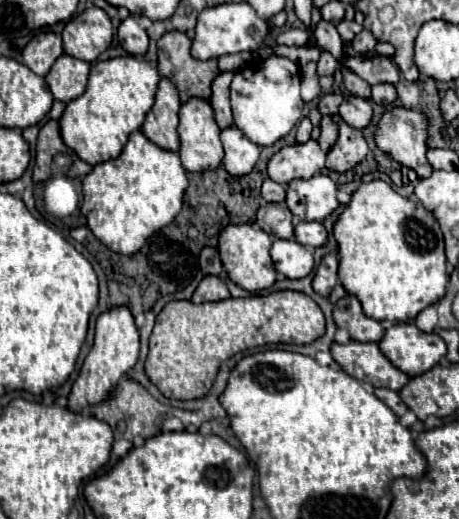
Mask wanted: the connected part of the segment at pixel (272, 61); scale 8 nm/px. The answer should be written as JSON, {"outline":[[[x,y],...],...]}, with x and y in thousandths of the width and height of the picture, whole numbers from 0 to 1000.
{"outline":[[[586,110],[577,118],[551,118],[534,133],[516,137],[503,160],[503,206],[512,245],[521,245],[556,279],[582,283],[630,260],[656,225],[660,198],[651,187],[651,129],[621,110]]]}

